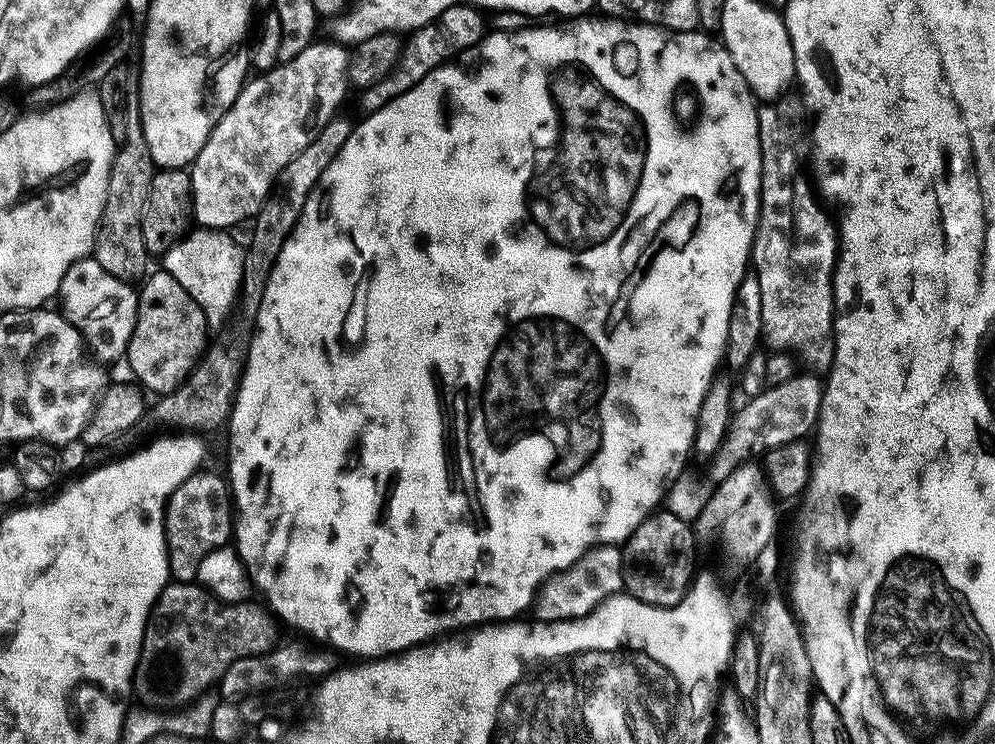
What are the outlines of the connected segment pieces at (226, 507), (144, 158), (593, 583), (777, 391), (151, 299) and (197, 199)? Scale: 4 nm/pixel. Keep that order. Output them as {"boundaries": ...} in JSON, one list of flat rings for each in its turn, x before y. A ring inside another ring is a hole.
{"boundaries":[[[201,470,192,473,190,478,182,482,168,496,168,505,162,513,162,535,168,547,168,570,171,579,176,582,192,582,196,580,198,566,202,566,202,558,213,552,215,548,223,548,229,543,234,532,234,501,230,495,230,485,223,475,215,476,212,472]],[[144,132,124,138,112,159,106,206,103,207,103,216,96,231,92,255,107,273,114,274,119,280,136,282,136,279,139,281,147,273,150,257,142,237,142,224,144,208,148,203,149,184,155,173,156,167,150,157]],[[602,544,591,548,578,562,566,570,556,572,540,585,534,601,535,619,577,620,590,614,599,604,610,596,617,595,624,588,623,558,621,549,611,544]],[[810,372,802,374,804,375,792,376,772,388,767,387,759,395,749,399,746,402,748,404,741,409,739,407,729,421,728,432,714,457,724,460,724,452,732,452,732,469,737,469,749,457,747,455,767,423,777,428,781,443,807,437,806,434,810,434,819,421,823,385,817,375]],[[160,270,152,274,143,281,144,289,141,287,138,292,136,325,128,343,126,361,129,370,137,376,135,379,149,393,171,394,201,363,210,340,210,329,198,302,194,302,191,294,169,272]],[[313,42,298,58,285,64,277,63,263,74,251,77,241,88,230,110,217,124,212,125,212,133,190,165,192,177,192,211,194,220,202,228,228,230,232,225,243,225,251,221,268,199,280,174,280,170,315,138,320,129,337,115,336,107,344,100,344,91,350,88,350,52,339,42,320,44]]]}

